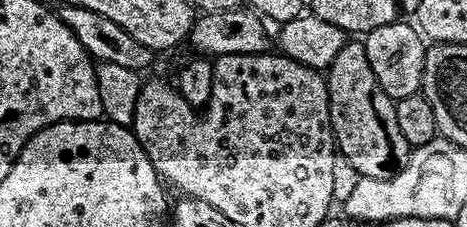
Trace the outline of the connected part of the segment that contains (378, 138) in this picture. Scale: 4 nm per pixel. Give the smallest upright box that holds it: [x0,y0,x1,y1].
[327,41,411,178]

